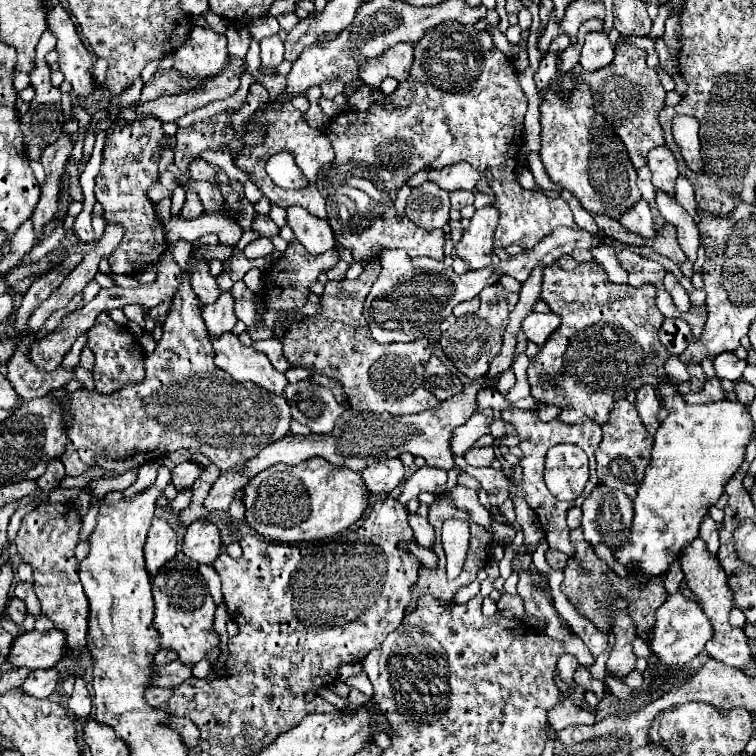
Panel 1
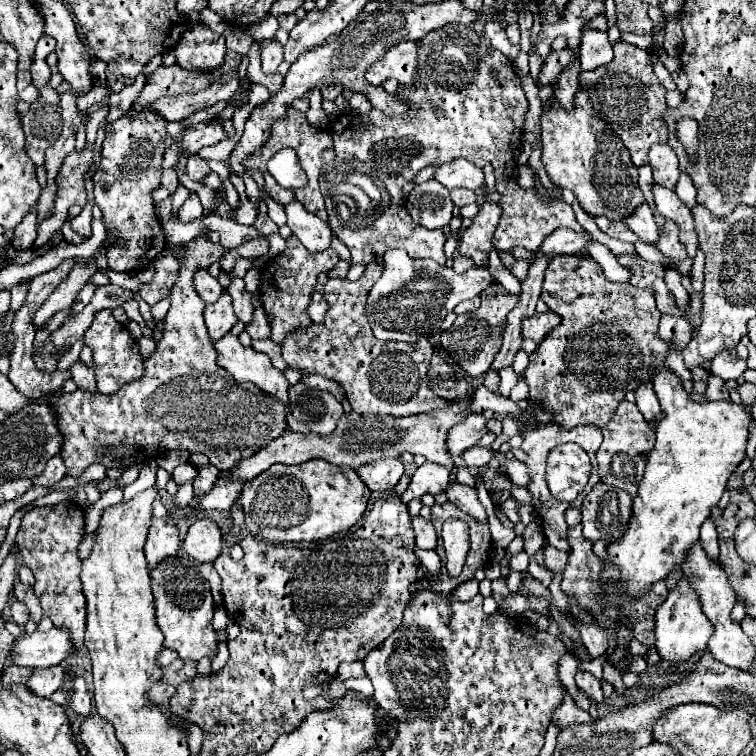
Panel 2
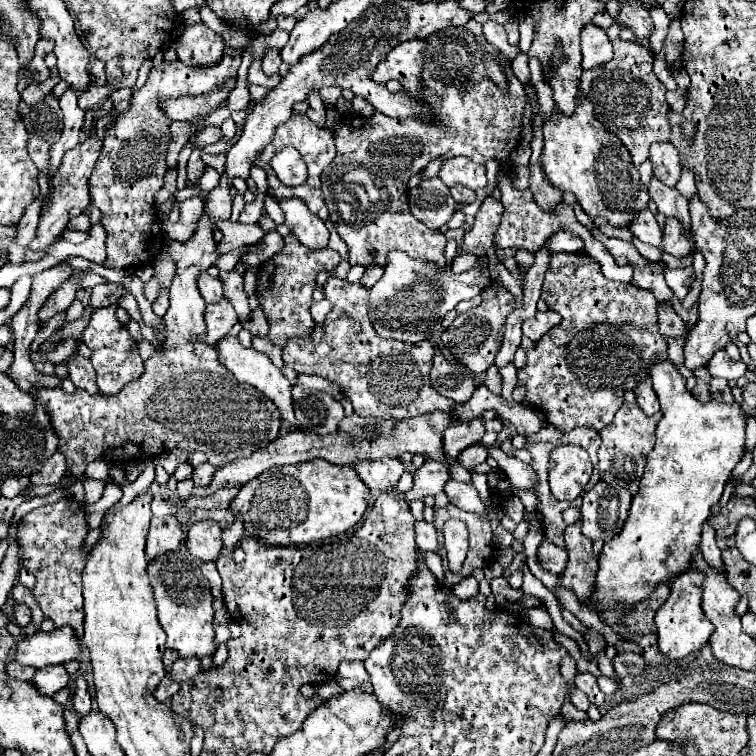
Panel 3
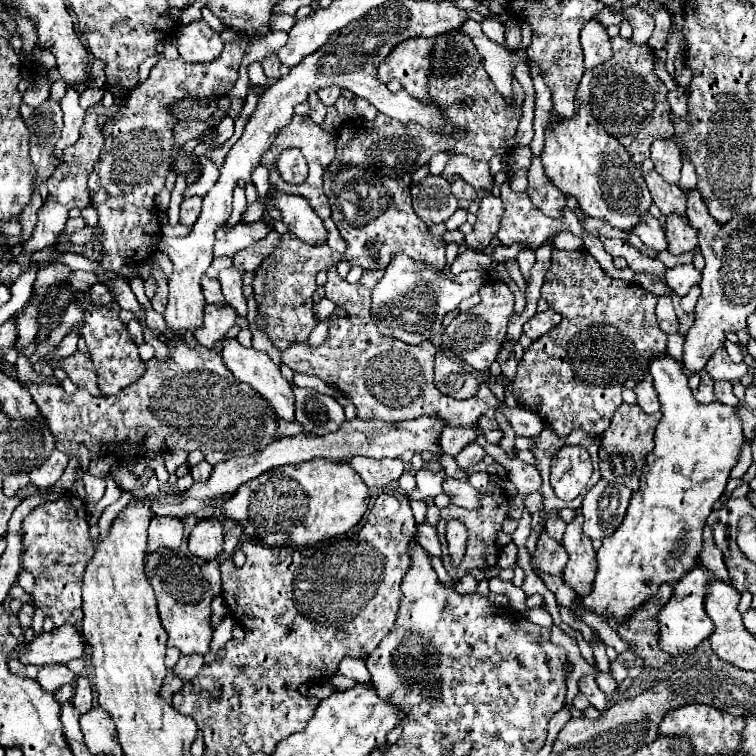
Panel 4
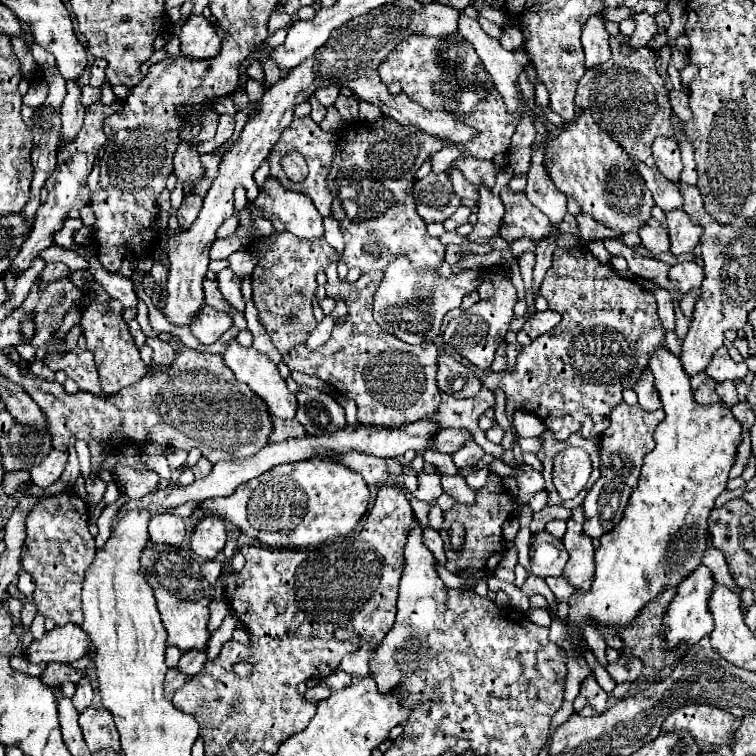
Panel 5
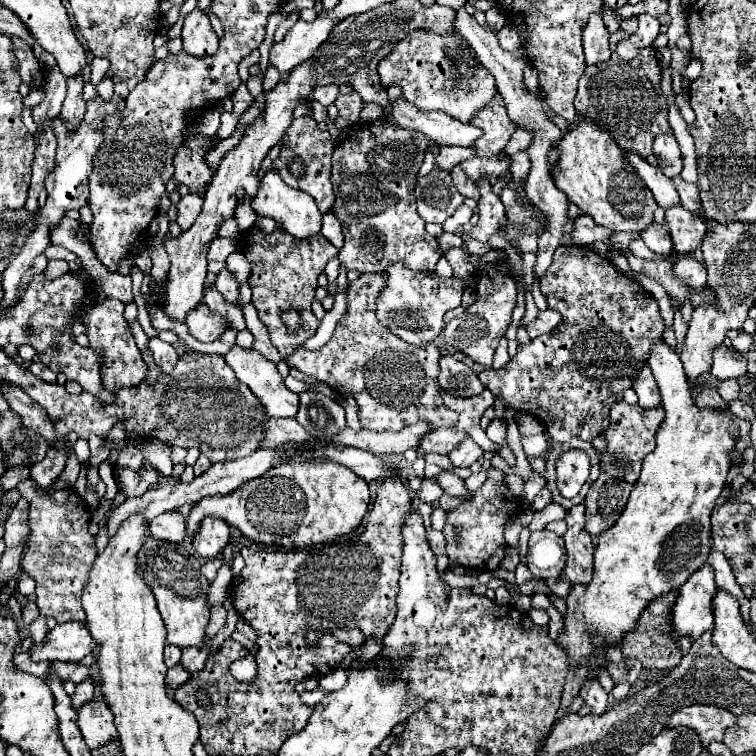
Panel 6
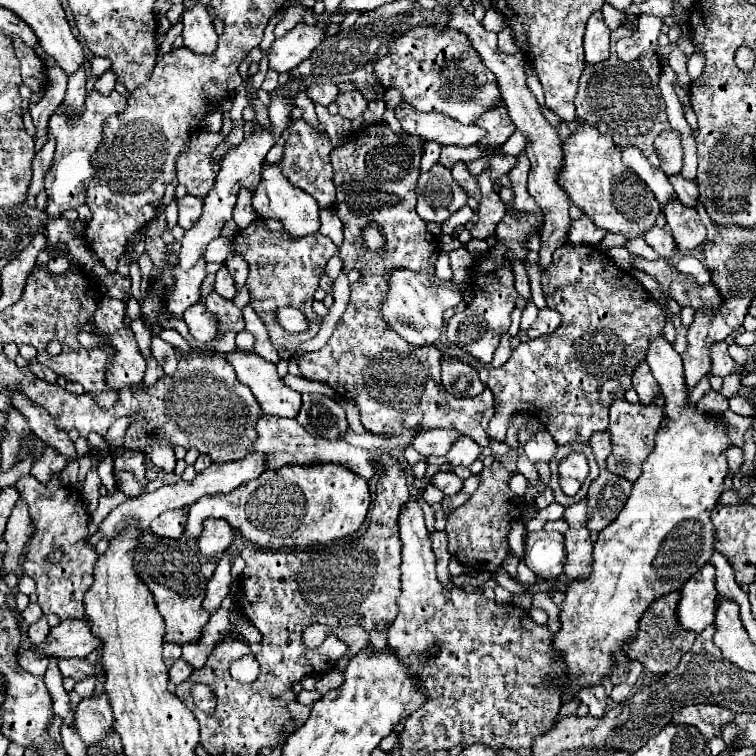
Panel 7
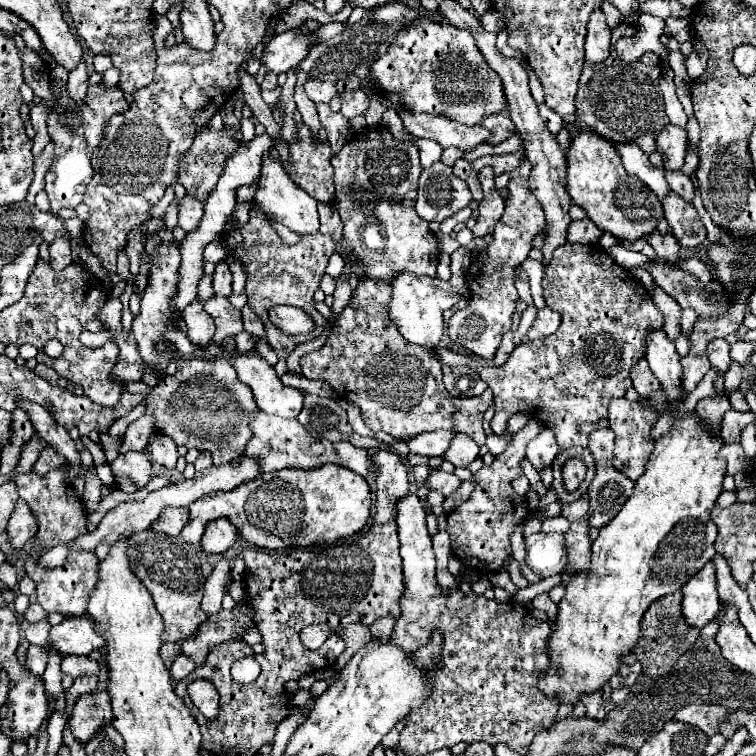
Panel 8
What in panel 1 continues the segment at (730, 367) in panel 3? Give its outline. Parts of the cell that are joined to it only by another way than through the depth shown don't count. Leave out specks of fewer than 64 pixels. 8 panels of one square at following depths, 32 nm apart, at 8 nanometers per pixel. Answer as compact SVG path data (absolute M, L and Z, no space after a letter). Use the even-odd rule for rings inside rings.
M722 352L714 358L716 376L722 380L732 380L732 382L740 380L744 368L746 368L746 360L736 358L732 352Z

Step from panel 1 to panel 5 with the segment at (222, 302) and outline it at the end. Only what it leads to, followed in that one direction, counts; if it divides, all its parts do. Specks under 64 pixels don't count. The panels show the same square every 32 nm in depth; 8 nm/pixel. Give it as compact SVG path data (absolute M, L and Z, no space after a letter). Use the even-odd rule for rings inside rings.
M204 304L204 308L200 308L200 316L196 316L196 320L192 320L190 330L202 344L212 344L230 326L232 326L232 318L226 312L216 312L214 308Z

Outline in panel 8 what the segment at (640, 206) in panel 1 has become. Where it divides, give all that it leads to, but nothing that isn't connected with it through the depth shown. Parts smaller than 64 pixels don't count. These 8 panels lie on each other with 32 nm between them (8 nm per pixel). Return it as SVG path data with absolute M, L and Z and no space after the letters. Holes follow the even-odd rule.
M654 230L648 236L648 242L652 244L654 252L656 252L656 260L664 260L666 264L678 266L682 260L682 248L680 244L676 244L676 238L668 232L668 234L660 234L658 230Z

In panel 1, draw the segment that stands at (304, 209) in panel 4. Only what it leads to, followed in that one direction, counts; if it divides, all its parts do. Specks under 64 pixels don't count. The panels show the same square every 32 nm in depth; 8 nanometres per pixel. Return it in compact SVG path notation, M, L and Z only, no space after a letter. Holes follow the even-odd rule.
M292 206L288 212L288 226L292 228L296 240L312 254L322 254L334 248L334 232L326 220L312 216L300 206Z

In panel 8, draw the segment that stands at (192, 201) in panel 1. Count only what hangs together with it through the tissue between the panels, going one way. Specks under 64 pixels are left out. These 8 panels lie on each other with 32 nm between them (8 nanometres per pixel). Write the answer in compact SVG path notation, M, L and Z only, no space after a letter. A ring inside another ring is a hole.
M188 194L180 200L178 210L180 210L178 226L184 228L186 232L192 232L192 228L196 228L196 224L200 224L200 220L204 218L204 204Z

